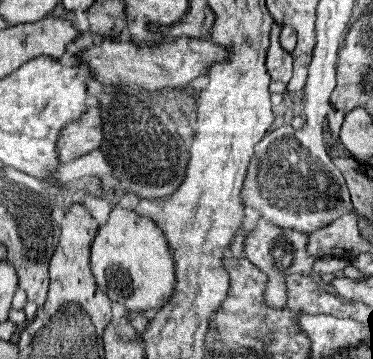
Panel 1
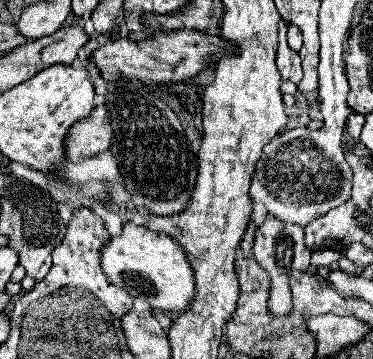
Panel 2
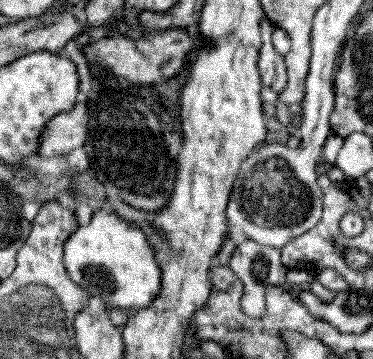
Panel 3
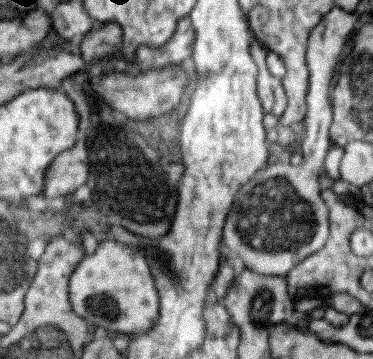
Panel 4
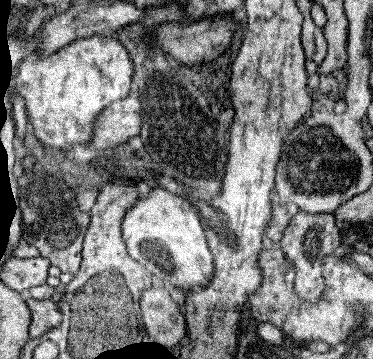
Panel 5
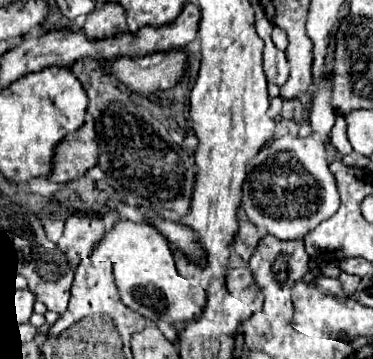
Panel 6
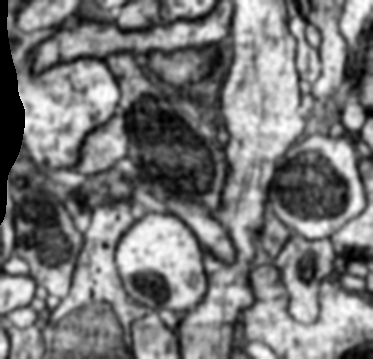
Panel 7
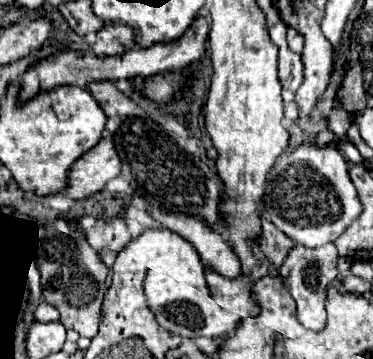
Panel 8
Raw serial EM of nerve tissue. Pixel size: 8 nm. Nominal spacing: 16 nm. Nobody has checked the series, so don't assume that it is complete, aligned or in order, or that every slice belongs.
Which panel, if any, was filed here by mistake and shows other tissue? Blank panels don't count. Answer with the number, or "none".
none

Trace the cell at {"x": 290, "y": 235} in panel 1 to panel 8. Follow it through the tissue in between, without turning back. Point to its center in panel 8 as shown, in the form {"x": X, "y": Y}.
{"x": 308, "y": 272}

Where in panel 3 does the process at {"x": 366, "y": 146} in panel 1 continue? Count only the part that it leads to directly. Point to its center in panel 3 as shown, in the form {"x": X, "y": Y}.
{"x": 357, "y": 158}

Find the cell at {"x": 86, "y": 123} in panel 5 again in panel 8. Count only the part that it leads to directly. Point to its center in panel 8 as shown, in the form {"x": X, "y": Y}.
{"x": 39, "y": 142}

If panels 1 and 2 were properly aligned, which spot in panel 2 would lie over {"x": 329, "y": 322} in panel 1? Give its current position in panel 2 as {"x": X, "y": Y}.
{"x": 332, "y": 320}

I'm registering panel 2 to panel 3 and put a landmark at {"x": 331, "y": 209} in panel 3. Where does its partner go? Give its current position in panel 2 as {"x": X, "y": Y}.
{"x": 359, "y": 186}

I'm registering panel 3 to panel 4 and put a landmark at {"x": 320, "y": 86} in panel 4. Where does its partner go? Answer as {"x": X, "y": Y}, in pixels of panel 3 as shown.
{"x": 322, "y": 69}

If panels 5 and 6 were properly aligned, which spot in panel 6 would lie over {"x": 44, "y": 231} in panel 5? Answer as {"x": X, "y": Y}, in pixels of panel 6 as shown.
{"x": 34, "y": 259}

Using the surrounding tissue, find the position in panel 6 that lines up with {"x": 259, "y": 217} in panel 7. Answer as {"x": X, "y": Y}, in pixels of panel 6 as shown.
{"x": 230, "y": 221}

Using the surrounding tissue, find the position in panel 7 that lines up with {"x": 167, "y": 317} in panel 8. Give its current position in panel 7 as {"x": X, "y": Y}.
{"x": 135, "y": 287}

